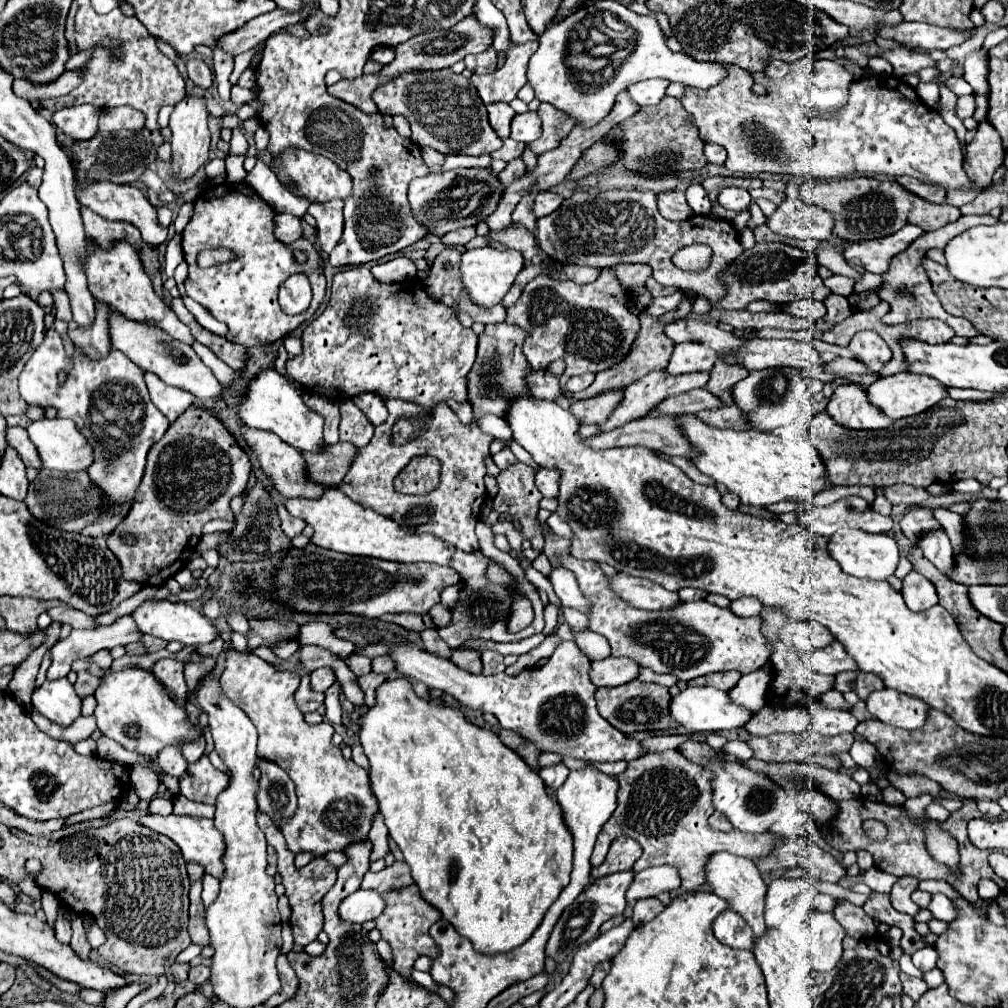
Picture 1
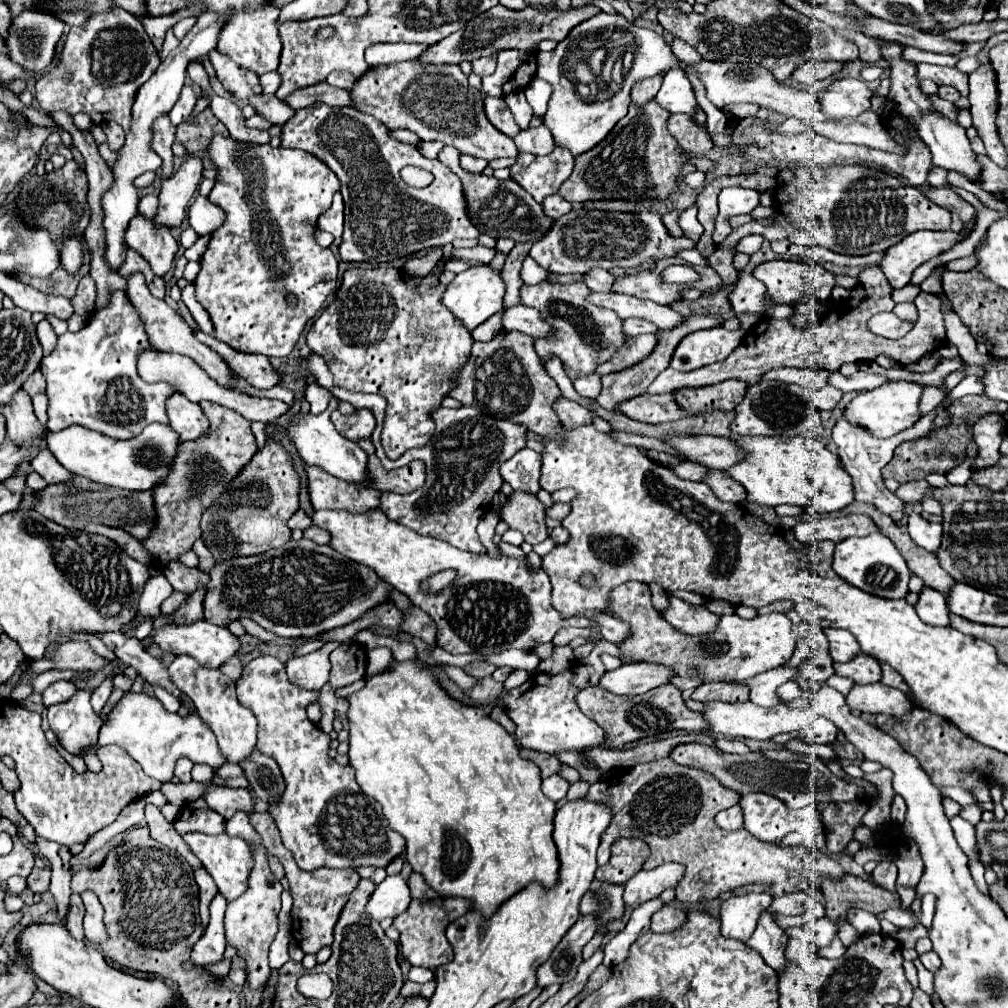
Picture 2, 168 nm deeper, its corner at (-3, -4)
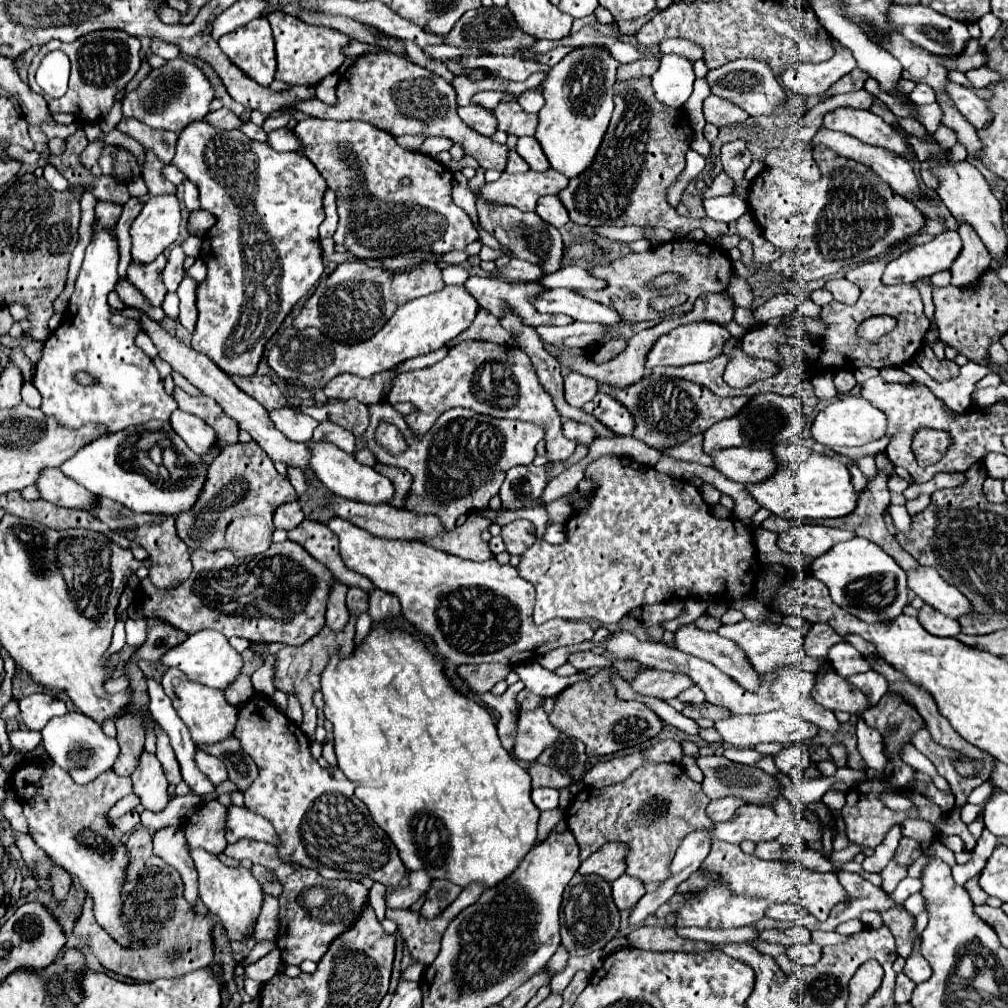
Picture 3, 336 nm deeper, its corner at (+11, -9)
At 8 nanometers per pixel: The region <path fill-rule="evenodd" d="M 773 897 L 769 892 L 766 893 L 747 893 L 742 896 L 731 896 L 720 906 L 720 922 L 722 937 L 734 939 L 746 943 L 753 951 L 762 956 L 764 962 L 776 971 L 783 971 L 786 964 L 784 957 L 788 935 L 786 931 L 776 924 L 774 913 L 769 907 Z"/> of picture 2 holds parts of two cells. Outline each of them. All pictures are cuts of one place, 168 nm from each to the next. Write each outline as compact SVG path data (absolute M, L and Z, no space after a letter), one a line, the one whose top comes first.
M766 893L731 896L720 906L722 937L746 943L754 934L762 911L769 909L773 897Z
M770 909L762 911L754 934L746 941L746 945L753 948L762 956L764 962L776 971L783 971L786 964L784 957L788 935L776 924L774 913Z

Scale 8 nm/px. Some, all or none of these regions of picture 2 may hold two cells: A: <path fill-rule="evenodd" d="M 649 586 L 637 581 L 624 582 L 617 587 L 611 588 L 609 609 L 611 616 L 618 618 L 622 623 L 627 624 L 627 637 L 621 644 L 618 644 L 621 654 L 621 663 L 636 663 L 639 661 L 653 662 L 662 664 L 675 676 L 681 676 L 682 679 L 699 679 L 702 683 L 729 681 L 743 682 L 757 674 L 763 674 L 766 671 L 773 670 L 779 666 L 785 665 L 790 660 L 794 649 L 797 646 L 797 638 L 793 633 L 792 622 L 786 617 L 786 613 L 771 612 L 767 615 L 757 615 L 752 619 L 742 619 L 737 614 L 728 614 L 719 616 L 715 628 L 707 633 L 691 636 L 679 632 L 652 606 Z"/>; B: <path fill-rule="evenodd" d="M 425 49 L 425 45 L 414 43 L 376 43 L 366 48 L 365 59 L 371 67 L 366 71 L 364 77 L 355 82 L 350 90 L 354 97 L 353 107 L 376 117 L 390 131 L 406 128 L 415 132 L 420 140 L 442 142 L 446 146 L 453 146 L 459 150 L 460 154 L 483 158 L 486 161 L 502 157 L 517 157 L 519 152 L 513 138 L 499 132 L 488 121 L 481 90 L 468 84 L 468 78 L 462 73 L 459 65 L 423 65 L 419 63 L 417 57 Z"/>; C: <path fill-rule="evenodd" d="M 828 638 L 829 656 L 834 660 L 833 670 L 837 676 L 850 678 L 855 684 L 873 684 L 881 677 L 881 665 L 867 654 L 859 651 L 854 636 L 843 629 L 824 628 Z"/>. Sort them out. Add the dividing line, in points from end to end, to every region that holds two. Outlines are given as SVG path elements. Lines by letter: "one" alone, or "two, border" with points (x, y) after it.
A: one
B: two, border (416, 59), (407, 59), (371, 67)
C: two, border (860, 653), (853, 655), (844, 662), (836, 661), (834, 663)

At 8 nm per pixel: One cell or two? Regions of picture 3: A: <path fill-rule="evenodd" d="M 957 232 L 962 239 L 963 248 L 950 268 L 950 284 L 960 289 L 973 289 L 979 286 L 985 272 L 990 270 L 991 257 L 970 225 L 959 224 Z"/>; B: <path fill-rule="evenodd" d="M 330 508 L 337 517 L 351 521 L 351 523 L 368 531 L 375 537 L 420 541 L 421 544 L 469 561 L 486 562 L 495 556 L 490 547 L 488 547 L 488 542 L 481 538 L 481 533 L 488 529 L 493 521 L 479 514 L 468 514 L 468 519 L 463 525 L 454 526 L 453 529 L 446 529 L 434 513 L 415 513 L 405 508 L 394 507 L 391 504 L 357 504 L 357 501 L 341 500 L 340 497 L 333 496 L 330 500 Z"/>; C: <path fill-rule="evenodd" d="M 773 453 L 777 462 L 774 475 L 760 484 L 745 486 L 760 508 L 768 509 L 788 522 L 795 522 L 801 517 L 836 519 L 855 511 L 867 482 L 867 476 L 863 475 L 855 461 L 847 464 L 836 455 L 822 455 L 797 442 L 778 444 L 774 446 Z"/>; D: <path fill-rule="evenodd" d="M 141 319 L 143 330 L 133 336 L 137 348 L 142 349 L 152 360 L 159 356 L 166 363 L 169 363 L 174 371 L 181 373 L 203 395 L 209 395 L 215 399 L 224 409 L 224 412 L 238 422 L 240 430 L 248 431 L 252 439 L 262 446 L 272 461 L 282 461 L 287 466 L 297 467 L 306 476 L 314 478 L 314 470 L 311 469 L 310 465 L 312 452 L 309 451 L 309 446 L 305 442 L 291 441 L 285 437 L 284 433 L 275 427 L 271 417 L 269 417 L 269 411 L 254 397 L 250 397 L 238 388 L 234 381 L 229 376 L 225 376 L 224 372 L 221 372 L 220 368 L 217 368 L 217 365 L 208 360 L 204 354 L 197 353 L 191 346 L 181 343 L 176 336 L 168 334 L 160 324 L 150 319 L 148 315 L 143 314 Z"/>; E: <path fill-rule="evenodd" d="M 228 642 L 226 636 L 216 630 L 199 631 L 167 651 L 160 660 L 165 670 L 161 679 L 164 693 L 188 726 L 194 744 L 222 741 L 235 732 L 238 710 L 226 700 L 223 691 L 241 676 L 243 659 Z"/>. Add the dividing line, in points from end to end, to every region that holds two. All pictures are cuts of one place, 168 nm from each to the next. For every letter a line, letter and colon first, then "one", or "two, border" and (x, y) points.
A: one
B: one
C: two, border (849, 464), (851, 484), (859, 495)
D: two, border (143, 329), (153, 342), (158, 355)
E: two, border (164, 669), (167, 667), (178, 668), (192, 680), (218, 688), (222, 692)

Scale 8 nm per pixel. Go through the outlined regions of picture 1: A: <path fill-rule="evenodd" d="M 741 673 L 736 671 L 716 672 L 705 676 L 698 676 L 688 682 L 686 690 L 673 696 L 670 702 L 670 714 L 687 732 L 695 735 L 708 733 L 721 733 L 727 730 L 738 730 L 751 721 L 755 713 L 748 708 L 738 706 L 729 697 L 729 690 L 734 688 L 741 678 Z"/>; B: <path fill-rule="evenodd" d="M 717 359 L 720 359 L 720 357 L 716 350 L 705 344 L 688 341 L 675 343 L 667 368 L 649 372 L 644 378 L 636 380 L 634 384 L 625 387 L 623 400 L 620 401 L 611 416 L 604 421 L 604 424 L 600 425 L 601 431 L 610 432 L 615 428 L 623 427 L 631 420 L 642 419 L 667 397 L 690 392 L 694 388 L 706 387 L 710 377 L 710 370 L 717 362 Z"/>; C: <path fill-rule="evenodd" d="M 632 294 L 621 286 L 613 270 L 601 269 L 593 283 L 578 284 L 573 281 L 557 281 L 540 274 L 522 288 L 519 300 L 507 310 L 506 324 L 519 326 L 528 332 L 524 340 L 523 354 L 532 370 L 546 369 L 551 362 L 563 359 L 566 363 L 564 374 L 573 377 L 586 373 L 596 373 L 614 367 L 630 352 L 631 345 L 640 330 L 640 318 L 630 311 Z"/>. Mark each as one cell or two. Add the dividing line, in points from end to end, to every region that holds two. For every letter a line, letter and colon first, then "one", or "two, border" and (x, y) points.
A: two, border (688, 687), (710, 685), (727, 693)
B: two, border (665, 371), (674, 375), (693, 371), (709, 372)
C: one

